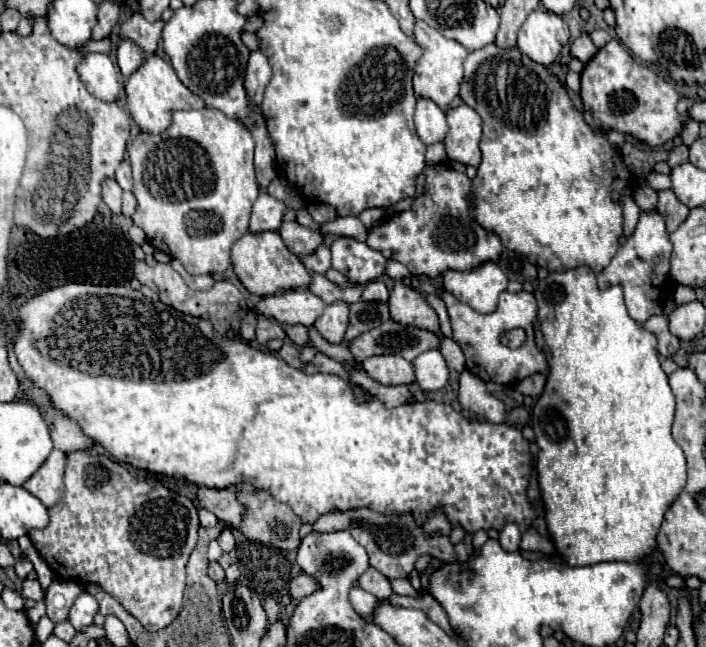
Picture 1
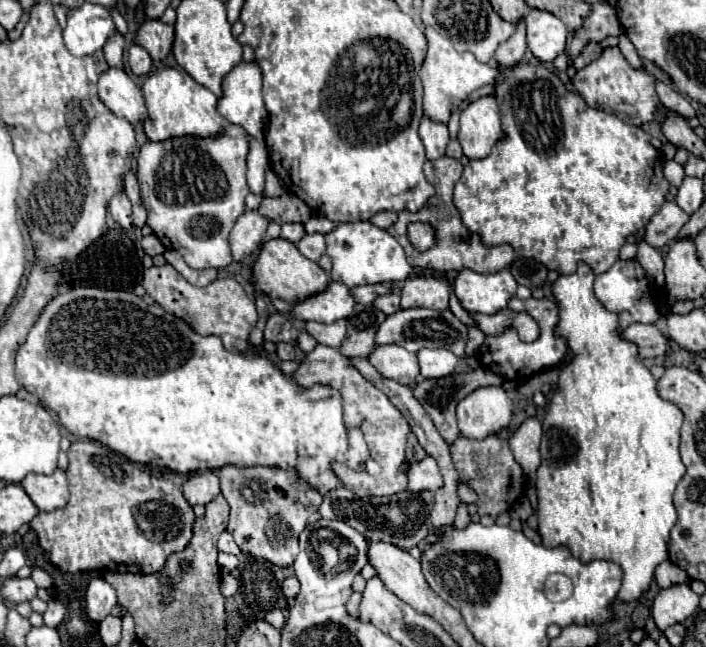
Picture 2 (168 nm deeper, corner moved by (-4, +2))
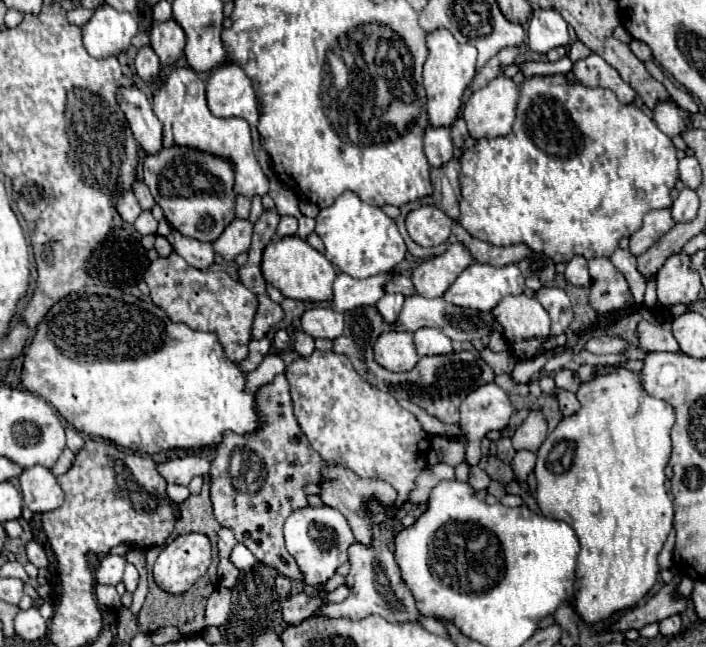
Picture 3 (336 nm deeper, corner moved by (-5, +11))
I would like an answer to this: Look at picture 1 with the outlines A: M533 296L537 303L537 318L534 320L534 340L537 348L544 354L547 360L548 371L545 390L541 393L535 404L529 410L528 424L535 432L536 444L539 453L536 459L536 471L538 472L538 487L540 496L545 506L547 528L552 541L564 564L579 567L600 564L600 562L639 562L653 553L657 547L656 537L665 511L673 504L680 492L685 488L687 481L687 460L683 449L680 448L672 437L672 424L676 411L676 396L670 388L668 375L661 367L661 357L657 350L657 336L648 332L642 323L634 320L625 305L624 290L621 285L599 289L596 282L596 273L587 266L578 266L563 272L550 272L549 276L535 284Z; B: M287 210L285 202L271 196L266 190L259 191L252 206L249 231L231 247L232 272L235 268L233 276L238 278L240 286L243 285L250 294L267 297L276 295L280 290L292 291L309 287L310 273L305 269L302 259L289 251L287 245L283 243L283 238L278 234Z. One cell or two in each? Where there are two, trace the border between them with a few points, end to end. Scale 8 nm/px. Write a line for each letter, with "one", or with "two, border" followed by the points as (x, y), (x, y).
A: one
B: two, border (249, 231), (263, 231), (277, 231)

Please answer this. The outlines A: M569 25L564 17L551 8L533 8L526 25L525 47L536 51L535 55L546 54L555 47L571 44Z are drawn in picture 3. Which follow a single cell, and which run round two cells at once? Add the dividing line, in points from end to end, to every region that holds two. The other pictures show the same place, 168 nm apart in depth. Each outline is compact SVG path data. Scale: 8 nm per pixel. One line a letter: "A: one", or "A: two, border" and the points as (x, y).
A: one

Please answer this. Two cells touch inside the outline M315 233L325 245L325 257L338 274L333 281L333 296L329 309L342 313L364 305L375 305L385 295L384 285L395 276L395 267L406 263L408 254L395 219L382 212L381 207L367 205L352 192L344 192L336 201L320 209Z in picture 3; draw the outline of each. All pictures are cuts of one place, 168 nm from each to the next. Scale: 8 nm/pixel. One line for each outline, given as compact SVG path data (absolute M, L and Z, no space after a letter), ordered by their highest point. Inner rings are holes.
M344 192L336 201L320 209L315 233L325 245L325 257L336 268L353 279L363 279L395 271L400 263L406 263L408 254L404 239L395 219L382 212L381 207L367 205L352 192Z
M339 272L333 281L333 296L329 309L342 313L364 305L375 305L382 295L385 295L384 285L396 274L386 272L363 279L353 279Z

